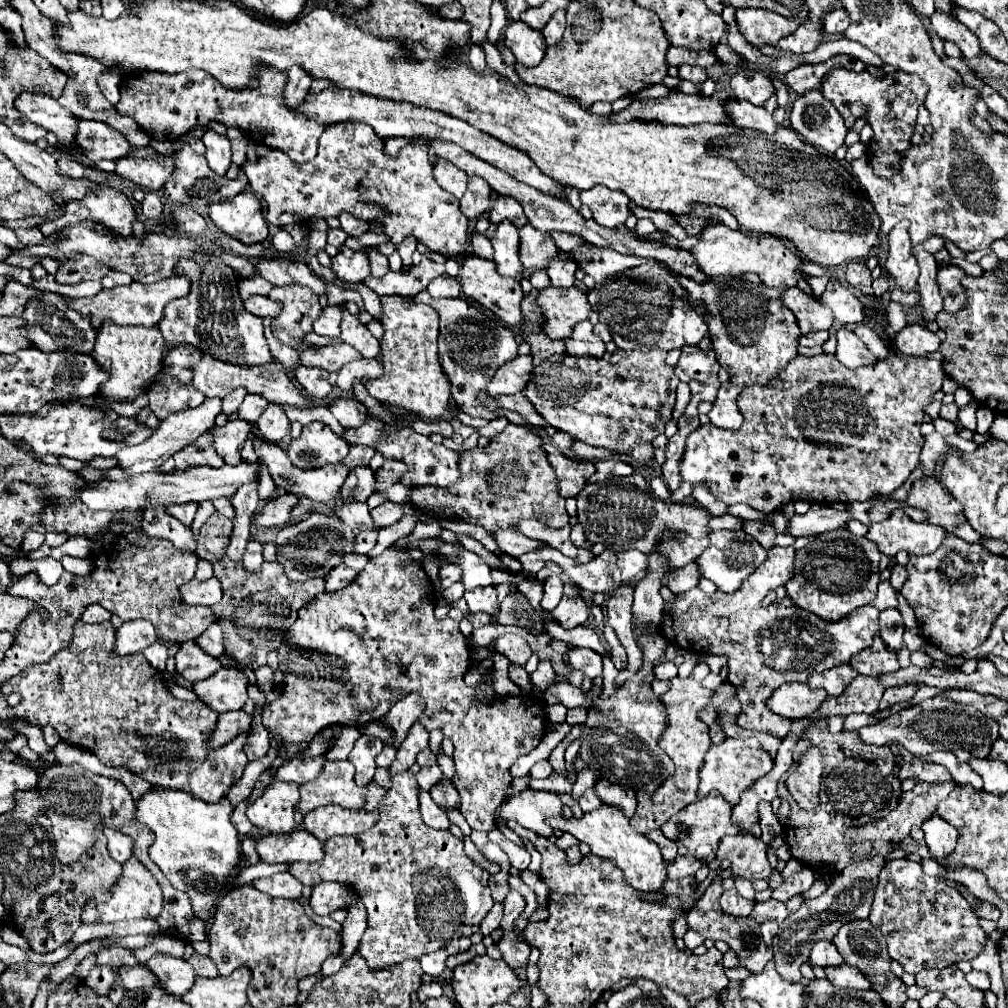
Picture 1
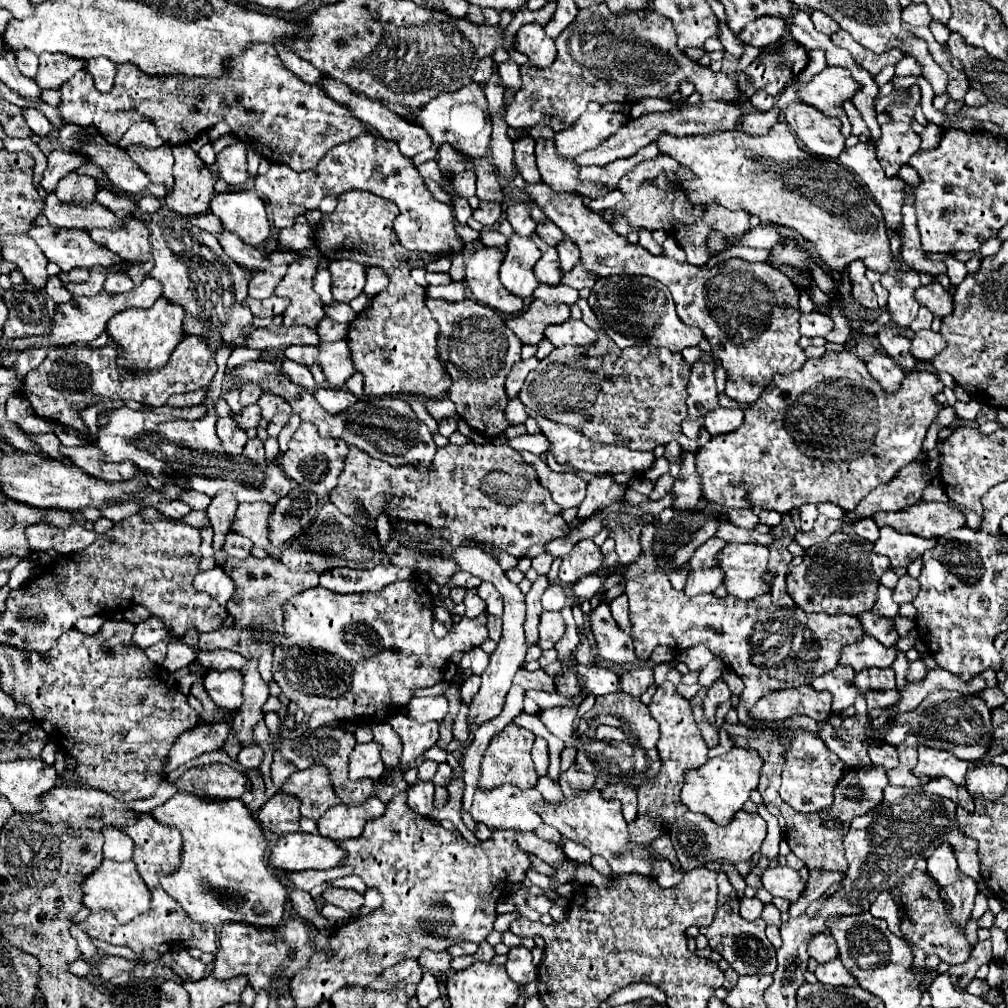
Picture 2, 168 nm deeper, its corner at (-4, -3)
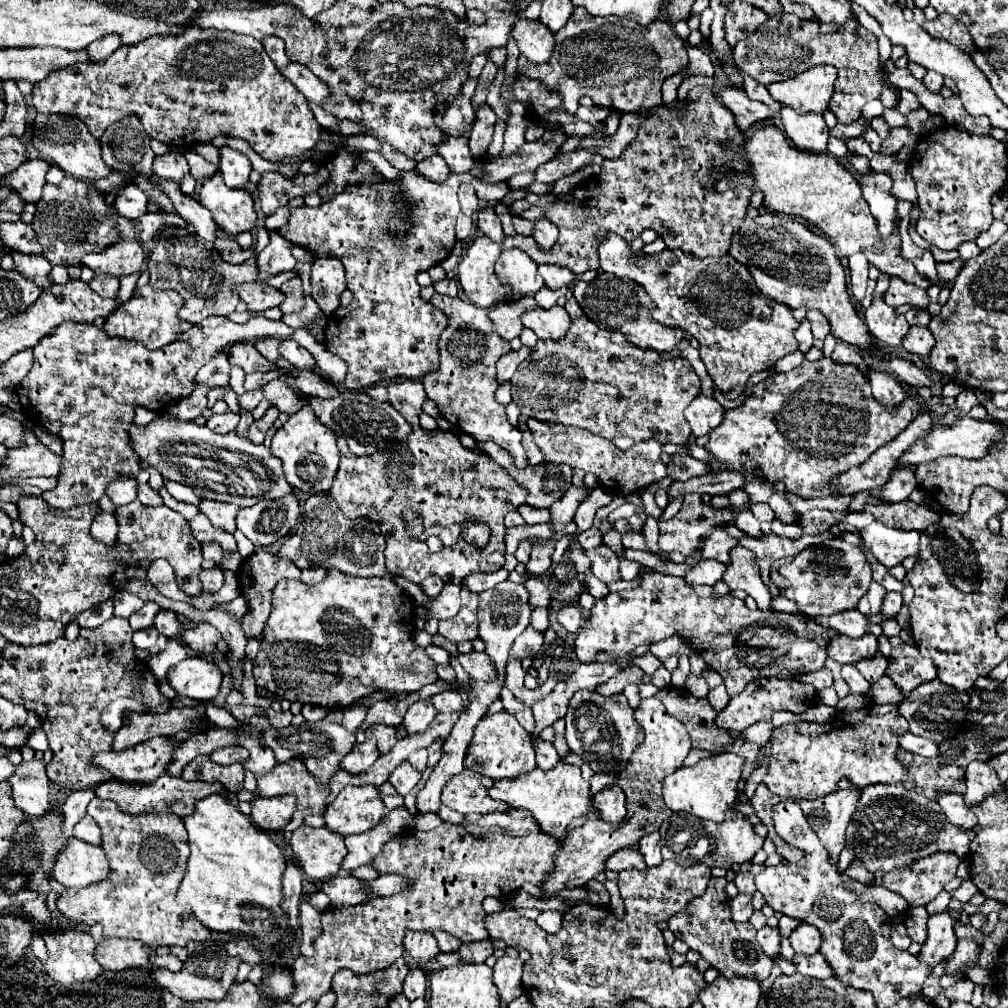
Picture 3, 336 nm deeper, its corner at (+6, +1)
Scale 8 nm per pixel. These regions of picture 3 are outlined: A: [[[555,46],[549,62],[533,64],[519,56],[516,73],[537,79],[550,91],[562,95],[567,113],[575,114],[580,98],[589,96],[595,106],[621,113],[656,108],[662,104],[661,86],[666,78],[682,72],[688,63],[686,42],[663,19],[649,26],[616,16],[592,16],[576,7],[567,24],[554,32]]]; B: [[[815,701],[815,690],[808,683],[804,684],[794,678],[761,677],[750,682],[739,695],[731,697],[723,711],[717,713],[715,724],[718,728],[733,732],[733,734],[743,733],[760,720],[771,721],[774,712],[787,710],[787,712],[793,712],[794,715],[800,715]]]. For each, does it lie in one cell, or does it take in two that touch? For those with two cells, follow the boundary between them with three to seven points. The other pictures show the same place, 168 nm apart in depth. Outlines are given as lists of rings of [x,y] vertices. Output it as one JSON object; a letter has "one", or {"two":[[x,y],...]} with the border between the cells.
{"A":"one","B":"one"}

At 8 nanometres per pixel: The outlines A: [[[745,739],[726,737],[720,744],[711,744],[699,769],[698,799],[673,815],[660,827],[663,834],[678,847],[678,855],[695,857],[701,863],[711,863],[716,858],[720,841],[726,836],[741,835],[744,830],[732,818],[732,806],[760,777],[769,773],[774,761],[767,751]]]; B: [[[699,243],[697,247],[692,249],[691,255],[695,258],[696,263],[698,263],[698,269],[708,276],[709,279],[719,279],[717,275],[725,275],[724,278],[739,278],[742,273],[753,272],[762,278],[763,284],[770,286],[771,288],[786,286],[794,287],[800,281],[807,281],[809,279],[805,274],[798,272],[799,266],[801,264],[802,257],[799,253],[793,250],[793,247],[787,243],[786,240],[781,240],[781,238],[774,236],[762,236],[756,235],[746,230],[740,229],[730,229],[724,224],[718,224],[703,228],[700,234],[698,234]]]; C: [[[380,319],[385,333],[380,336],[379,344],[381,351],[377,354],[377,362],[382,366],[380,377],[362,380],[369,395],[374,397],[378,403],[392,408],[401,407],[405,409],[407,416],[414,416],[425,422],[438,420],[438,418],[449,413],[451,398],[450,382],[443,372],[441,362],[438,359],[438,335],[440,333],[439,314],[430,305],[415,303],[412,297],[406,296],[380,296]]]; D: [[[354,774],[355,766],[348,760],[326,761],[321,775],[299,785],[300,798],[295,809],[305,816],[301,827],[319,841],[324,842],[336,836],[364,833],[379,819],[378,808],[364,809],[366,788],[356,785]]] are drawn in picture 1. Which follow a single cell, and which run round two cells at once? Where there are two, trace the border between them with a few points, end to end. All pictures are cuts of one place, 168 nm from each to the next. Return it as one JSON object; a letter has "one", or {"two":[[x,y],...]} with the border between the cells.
{"A":{"two":[[698,798],[715,791],[731,806]]},"B":"one","C":"one","D":{"two":[[363,808],[345,808],[331,803],[314,808],[304,815]]}}

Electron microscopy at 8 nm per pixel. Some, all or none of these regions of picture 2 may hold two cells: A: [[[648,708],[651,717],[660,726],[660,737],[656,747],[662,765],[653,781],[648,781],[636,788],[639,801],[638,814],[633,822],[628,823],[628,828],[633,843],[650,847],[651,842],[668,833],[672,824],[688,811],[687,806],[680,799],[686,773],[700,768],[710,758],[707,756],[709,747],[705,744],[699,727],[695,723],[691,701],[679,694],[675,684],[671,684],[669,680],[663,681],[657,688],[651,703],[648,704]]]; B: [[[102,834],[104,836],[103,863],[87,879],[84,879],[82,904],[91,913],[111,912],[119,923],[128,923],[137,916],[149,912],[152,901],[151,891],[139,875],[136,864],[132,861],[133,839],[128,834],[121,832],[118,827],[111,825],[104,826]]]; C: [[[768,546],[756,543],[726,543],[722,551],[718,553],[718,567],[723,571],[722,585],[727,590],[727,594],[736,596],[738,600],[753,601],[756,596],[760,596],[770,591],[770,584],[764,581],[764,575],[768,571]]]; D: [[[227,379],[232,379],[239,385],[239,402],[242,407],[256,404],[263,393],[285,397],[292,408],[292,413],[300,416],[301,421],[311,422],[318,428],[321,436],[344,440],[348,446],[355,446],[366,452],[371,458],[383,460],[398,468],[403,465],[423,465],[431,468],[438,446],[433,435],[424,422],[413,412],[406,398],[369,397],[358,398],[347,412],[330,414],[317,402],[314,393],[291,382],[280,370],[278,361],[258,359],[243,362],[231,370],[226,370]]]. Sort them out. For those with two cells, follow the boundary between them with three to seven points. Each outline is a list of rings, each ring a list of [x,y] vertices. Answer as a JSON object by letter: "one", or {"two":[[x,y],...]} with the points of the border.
{"A":"one","B":{"two":[[104,859],[118,861],[131,861]]},"C":"one","D":{"two":[[238,384],[253,381],[264,392]]}}

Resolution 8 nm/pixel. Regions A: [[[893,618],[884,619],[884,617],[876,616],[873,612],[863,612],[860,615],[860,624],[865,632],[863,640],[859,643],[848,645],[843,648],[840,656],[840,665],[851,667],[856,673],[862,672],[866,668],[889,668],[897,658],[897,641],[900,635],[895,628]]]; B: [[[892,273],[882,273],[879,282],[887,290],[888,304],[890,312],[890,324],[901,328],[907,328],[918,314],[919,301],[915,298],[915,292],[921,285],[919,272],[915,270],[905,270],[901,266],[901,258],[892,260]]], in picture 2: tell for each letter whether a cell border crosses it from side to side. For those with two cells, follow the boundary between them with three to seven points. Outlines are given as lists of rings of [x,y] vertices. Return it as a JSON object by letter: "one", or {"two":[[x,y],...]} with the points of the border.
{"A":{"two":[[865,635],[872,635],[887,647],[895,647]]},"B":"one"}

